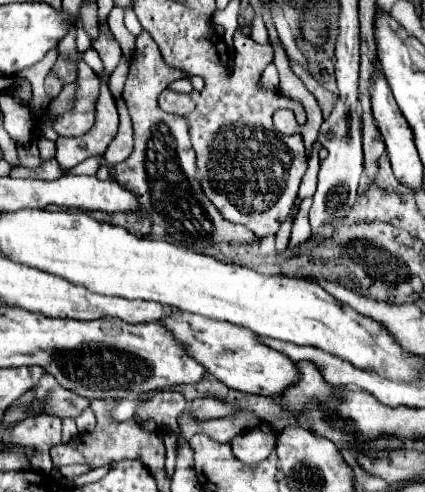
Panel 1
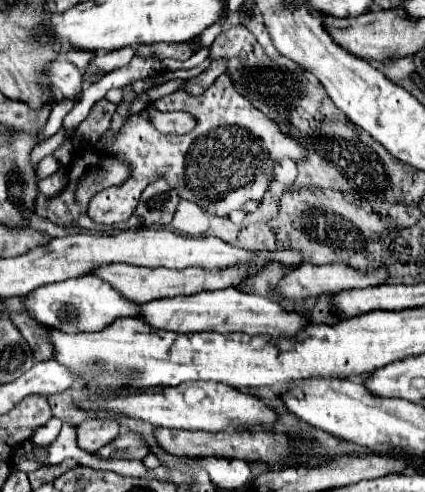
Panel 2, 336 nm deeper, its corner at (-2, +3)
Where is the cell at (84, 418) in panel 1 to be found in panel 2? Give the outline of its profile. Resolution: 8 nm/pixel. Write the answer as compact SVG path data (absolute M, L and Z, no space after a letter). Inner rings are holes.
M52 417L46 425L42 425L40 429L34 431L34 437L30 437L30 443L38 445L38 447L42 447L42 445L50 445L50 443L58 437L60 427L62 427L62 421L56 419L56 417Z

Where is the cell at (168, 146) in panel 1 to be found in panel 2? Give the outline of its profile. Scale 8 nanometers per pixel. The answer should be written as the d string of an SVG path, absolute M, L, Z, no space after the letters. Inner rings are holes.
M154 107L148 109L150 111L150 117L152 117L152 123L154 127L160 131L160 133L170 133L170 135L184 135L188 133L190 129L194 129L196 121L192 115L188 113L160 113L156 111Z

